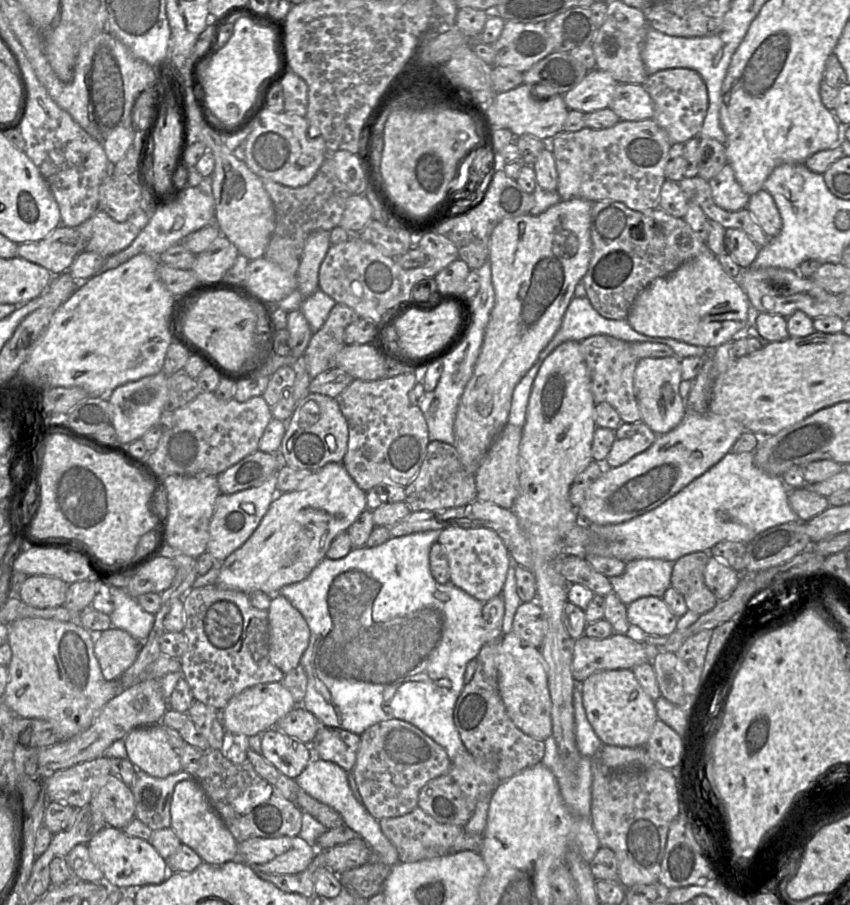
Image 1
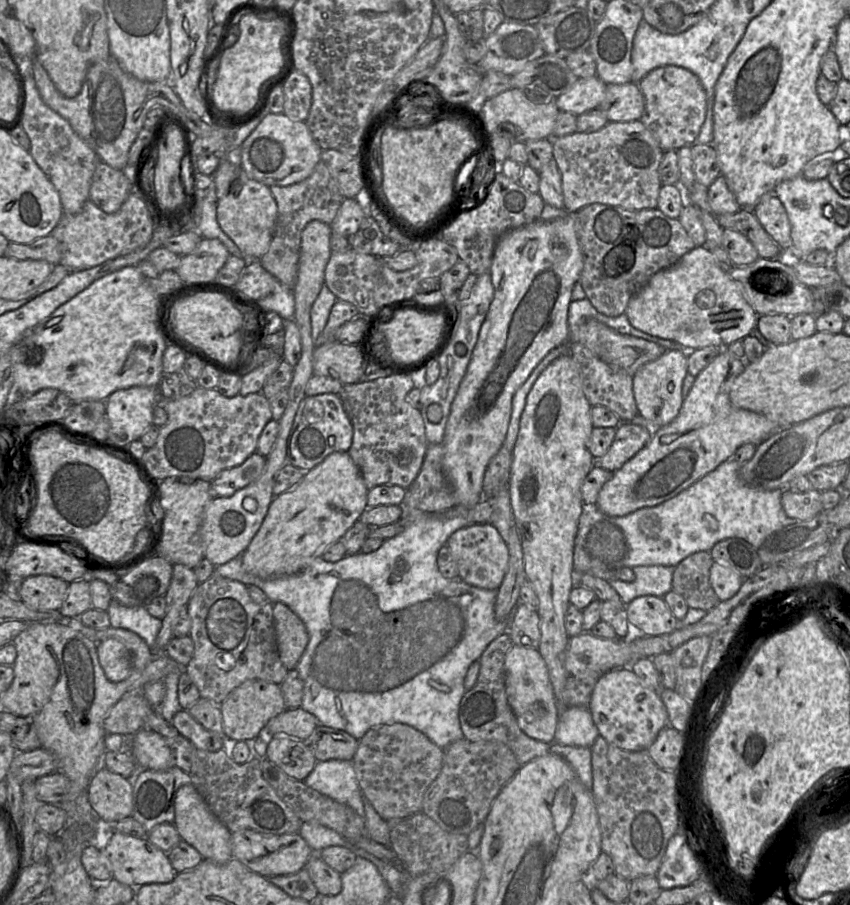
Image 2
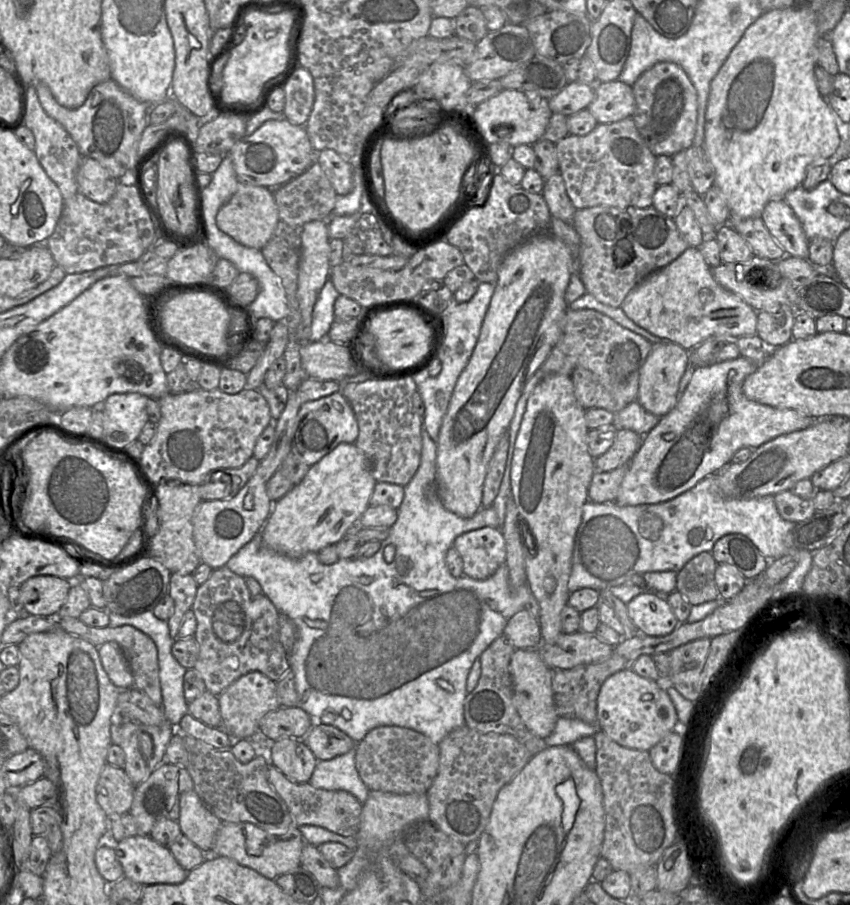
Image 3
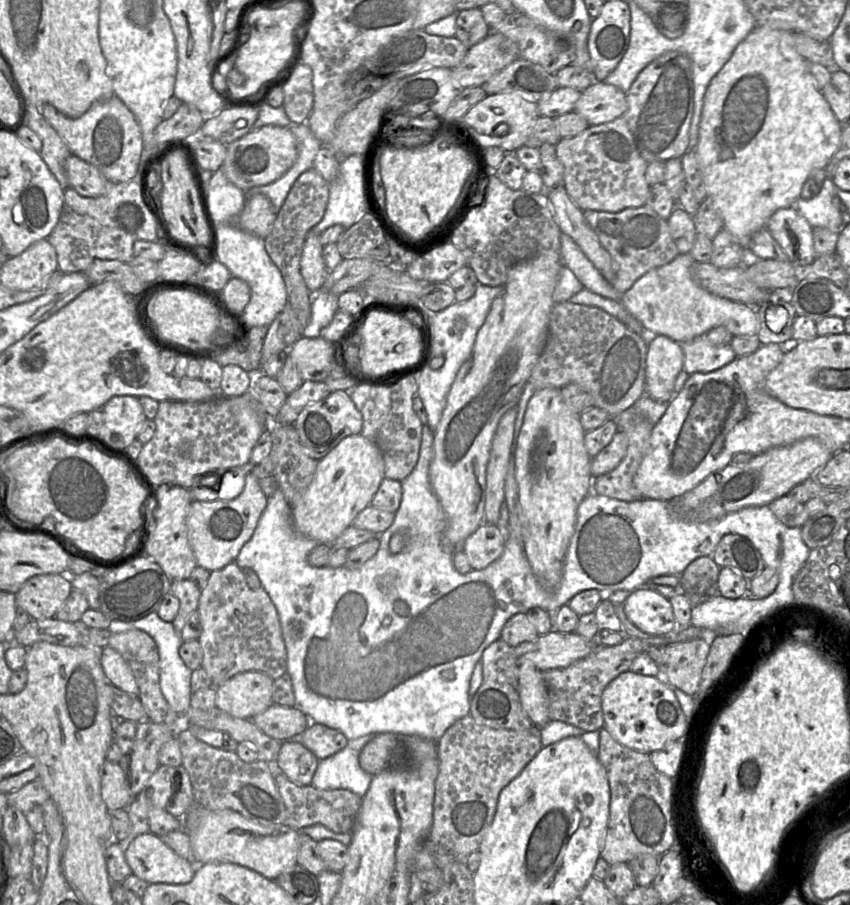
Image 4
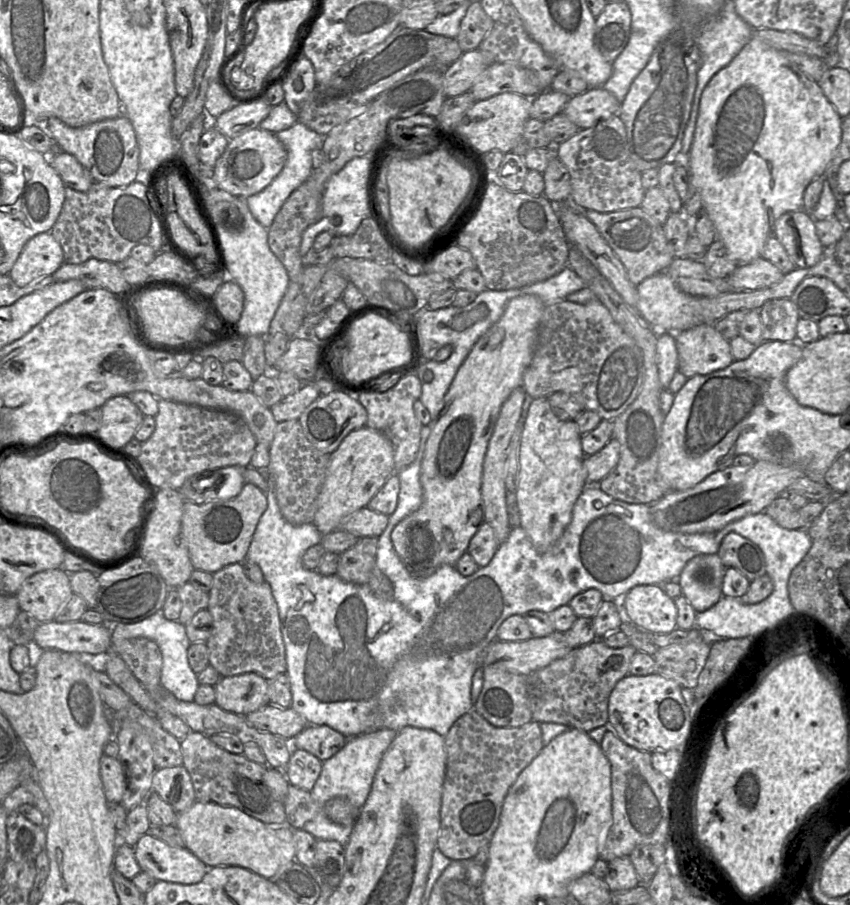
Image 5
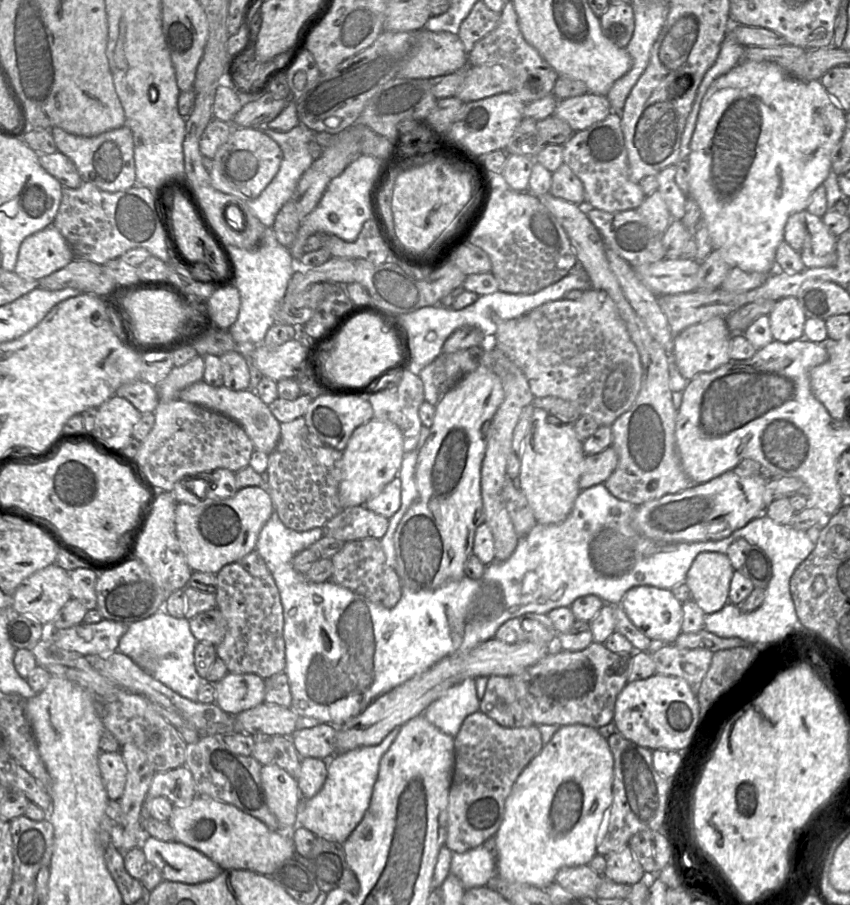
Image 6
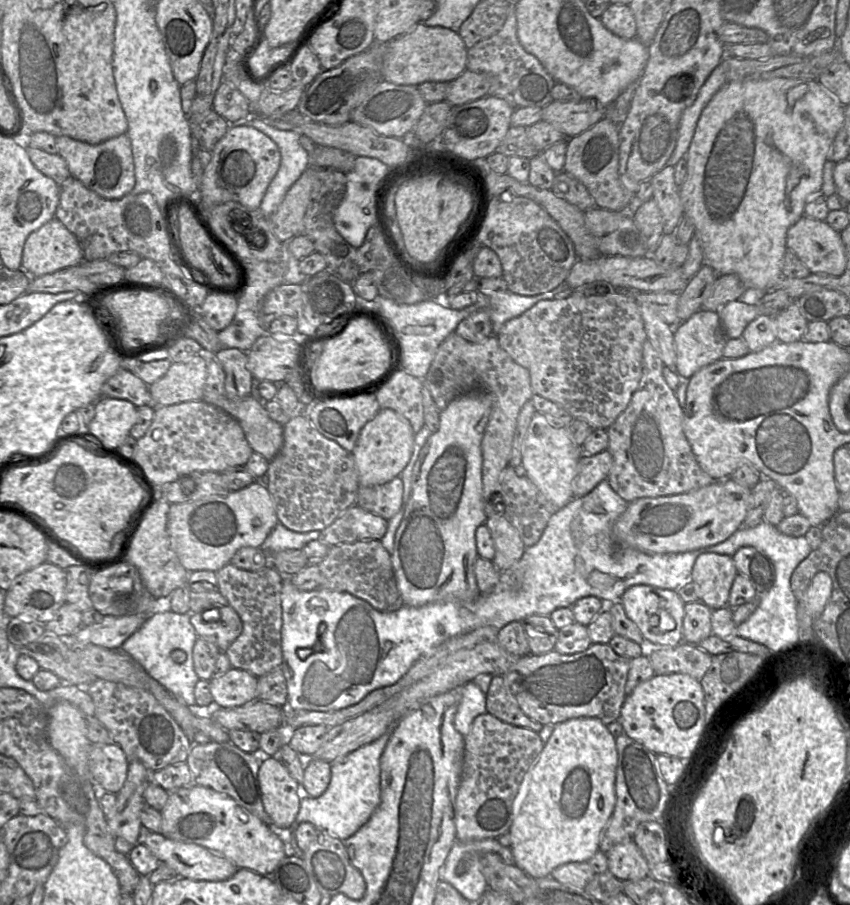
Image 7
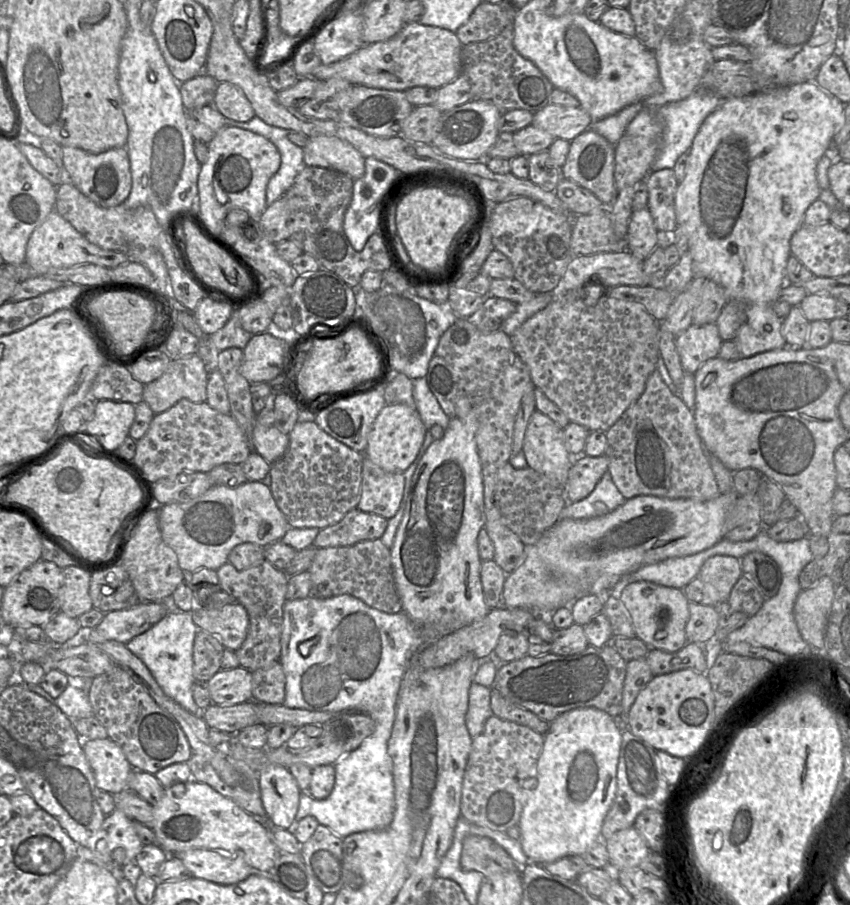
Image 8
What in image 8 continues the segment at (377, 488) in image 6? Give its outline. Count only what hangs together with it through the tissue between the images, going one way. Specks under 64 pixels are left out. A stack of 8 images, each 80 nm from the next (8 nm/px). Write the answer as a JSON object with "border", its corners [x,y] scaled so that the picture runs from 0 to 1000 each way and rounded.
{"border":[[[475,446],[454,448],[444,460],[433,481],[428,504],[454,522],[474,523],[489,507],[502,474],[489,452]]]}

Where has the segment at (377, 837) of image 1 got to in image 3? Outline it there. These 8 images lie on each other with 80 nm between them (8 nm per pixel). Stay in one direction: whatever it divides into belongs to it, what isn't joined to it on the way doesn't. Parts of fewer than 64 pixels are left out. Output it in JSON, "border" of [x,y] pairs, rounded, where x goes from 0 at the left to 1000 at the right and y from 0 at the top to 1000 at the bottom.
{"border":[[[418,825],[388,840],[374,841],[364,866],[381,873],[405,873],[428,887],[435,873],[418,846]]]}

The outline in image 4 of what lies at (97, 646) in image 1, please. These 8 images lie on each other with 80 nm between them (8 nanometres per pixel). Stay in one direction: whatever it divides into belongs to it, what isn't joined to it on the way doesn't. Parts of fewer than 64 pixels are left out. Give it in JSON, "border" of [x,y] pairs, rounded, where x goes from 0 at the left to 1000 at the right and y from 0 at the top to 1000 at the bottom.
{"border":[[[131,715],[116,718],[116,729],[126,751],[146,765],[162,769],[164,760],[149,731]]]}

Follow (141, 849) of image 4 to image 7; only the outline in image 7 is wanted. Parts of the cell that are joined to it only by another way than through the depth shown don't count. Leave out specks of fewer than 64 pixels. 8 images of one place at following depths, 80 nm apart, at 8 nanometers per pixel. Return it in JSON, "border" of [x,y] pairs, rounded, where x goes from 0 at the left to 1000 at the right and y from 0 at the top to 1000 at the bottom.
{"border":[[[168,913],[165,916],[164,933],[173,935],[189,954],[201,958],[211,969],[229,973],[264,973],[271,971],[281,961],[278,956],[259,943],[252,943],[232,933],[199,927]]]}

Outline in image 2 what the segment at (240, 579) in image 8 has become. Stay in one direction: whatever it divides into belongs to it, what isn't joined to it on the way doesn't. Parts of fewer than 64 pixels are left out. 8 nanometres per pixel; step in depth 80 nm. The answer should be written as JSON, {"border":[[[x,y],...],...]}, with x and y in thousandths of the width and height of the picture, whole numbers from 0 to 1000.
{"border":[[[252,634],[234,644],[225,657],[220,674],[225,684],[221,703],[228,710],[227,725],[218,743],[232,758],[235,769],[259,779],[268,767],[294,750],[309,751],[329,757],[339,740],[329,729],[322,694],[321,666],[302,667],[293,659],[287,644]]]}

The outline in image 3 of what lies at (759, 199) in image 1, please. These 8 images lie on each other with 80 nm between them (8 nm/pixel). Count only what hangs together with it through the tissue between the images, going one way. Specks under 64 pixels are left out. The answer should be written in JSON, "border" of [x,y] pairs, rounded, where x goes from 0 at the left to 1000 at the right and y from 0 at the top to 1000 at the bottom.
{"border":[[[922,220],[906,222],[894,241],[914,269],[924,276],[925,283],[951,286],[953,266],[935,234]]]}

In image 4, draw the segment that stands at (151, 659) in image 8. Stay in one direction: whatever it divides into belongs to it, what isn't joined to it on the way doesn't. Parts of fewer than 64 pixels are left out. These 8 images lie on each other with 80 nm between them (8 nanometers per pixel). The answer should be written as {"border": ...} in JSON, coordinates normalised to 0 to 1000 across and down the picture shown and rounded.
{"border":[[[184,676],[158,686],[129,685],[127,694],[132,699],[142,699],[151,696],[167,696],[175,701],[184,709],[187,722],[188,761],[199,780],[211,790],[216,791],[224,781],[225,745],[224,740],[211,724],[211,715],[216,709],[201,687],[192,686]]]}

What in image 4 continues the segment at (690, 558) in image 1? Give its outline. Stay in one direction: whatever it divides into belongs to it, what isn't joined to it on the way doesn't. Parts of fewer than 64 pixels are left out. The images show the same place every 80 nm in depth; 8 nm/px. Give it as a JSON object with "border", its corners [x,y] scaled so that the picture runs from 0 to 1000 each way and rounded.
{"border":[[[827,614],[813,621],[800,638],[799,652],[808,659],[840,659],[848,627],[838,615]]]}

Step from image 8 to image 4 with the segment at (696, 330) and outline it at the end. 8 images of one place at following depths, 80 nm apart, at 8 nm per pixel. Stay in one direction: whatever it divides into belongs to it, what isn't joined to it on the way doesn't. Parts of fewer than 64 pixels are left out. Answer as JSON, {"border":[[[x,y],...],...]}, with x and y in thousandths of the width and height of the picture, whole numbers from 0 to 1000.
{"border":[[[831,369],[800,380],[805,390],[804,409],[812,414],[844,409],[867,396],[859,380],[838,381]]]}

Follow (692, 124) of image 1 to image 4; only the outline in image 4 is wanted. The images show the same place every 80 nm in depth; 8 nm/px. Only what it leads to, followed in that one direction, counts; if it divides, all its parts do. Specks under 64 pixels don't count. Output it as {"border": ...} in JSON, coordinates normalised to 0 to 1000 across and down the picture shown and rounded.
{"border":[[[798,56],[784,57],[765,69],[736,103],[738,122],[732,128],[748,164],[762,180],[802,175],[811,166],[811,141],[816,120],[813,66]]]}

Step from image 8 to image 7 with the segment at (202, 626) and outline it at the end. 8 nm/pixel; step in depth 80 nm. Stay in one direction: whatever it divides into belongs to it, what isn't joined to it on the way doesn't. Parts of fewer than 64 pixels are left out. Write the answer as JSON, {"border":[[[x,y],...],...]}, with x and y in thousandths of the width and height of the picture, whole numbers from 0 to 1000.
{"border":[[[271,669],[226,677],[224,687],[233,704],[253,710],[261,720],[267,718],[286,696],[284,683]]]}

